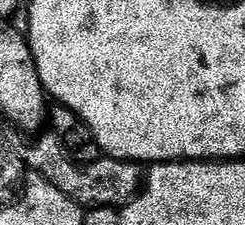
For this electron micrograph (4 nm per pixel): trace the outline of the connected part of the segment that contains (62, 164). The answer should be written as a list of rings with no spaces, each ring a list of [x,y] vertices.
[[[41,133],[36,136],[37,139],[34,143],[29,143],[23,150],[23,163],[30,172],[42,175],[51,185],[55,185],[65,194],[68,199],[75,201],[83,209],[90,209],[94,207],[111,207],[120,209],[142,190],[143,187],[143,167],[139,163],[130,163],[128,159],[110,159],[108,157],[102,157],[97,159],[93,163],[77,163],[72,157],[70,157],[66,150],[65,144],[61,141],[60,134],[54,133],[54,135],[45,135]]]

